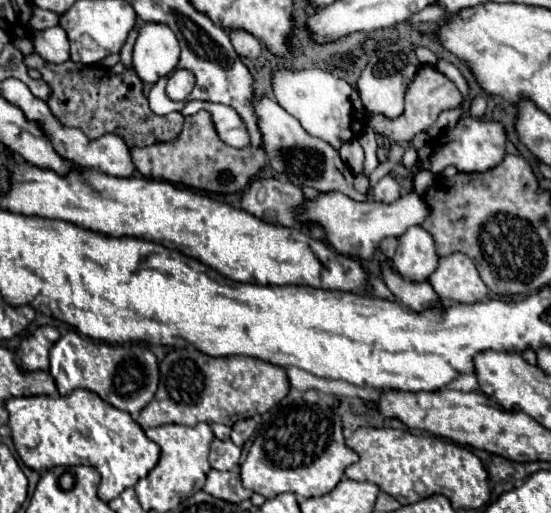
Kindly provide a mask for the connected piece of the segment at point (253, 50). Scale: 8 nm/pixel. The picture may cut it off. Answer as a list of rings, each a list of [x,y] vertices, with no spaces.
[[[232,30],[230,32],[230,40],[232,40],[232,46],[238,52],[238,56],[254,60],[262,52],[262,44],[252,34],[248,34],[244,30]]]

